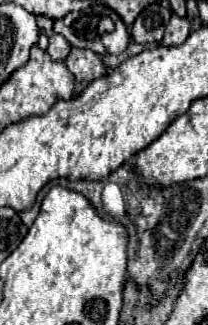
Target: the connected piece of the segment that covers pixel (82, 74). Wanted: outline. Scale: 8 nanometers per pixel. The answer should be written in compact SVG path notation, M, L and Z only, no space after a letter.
M72 47L72 51L64 59L64 65L76 77L74 95L80 95L92 81L100 79L106 73L106 67L104 67L102 59L94 51L90 51L90 49Z

